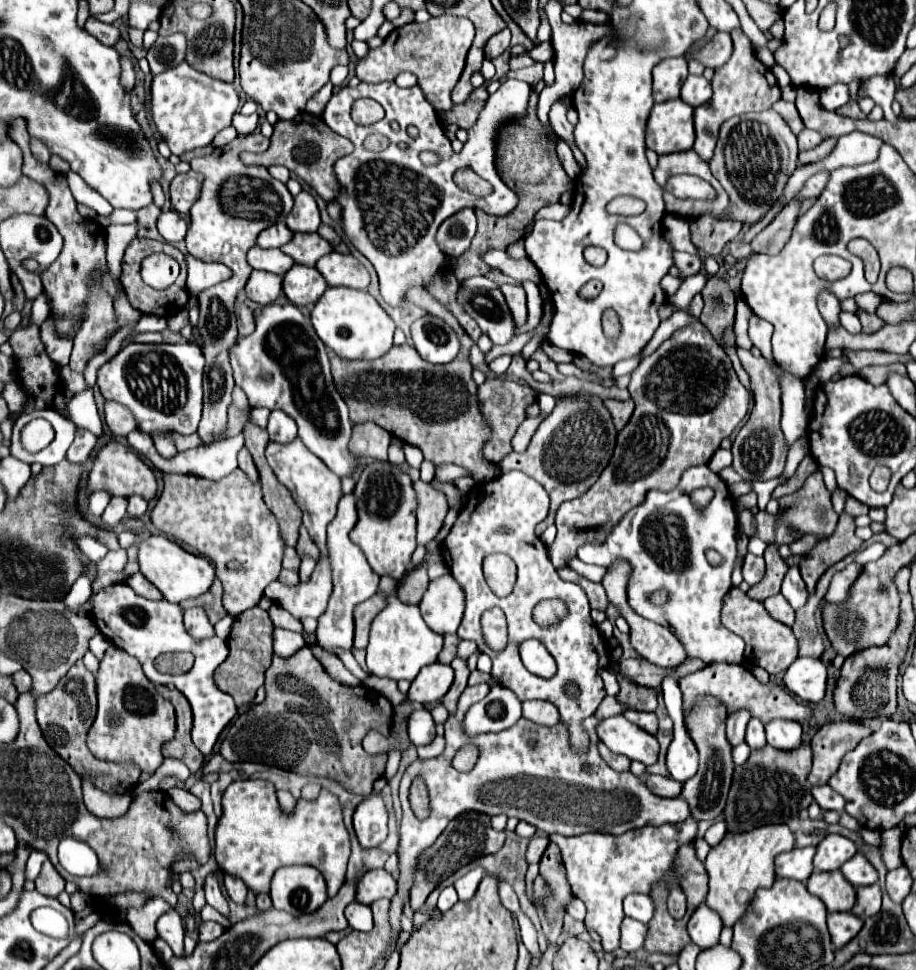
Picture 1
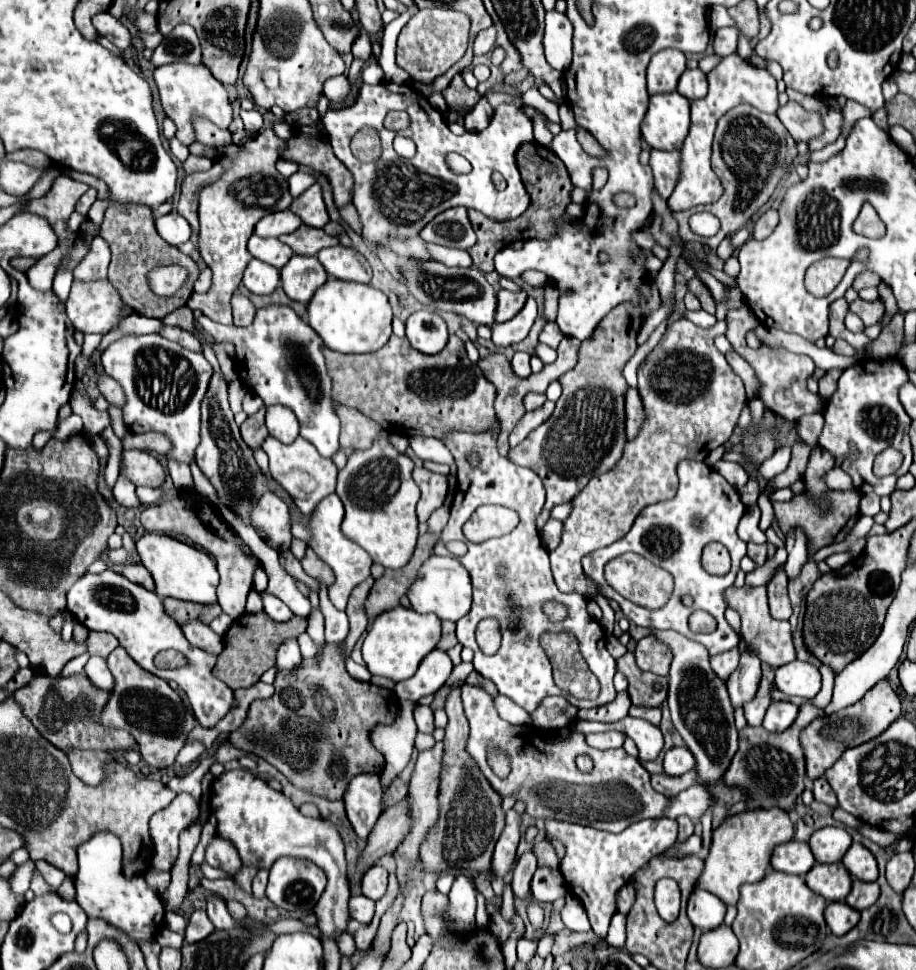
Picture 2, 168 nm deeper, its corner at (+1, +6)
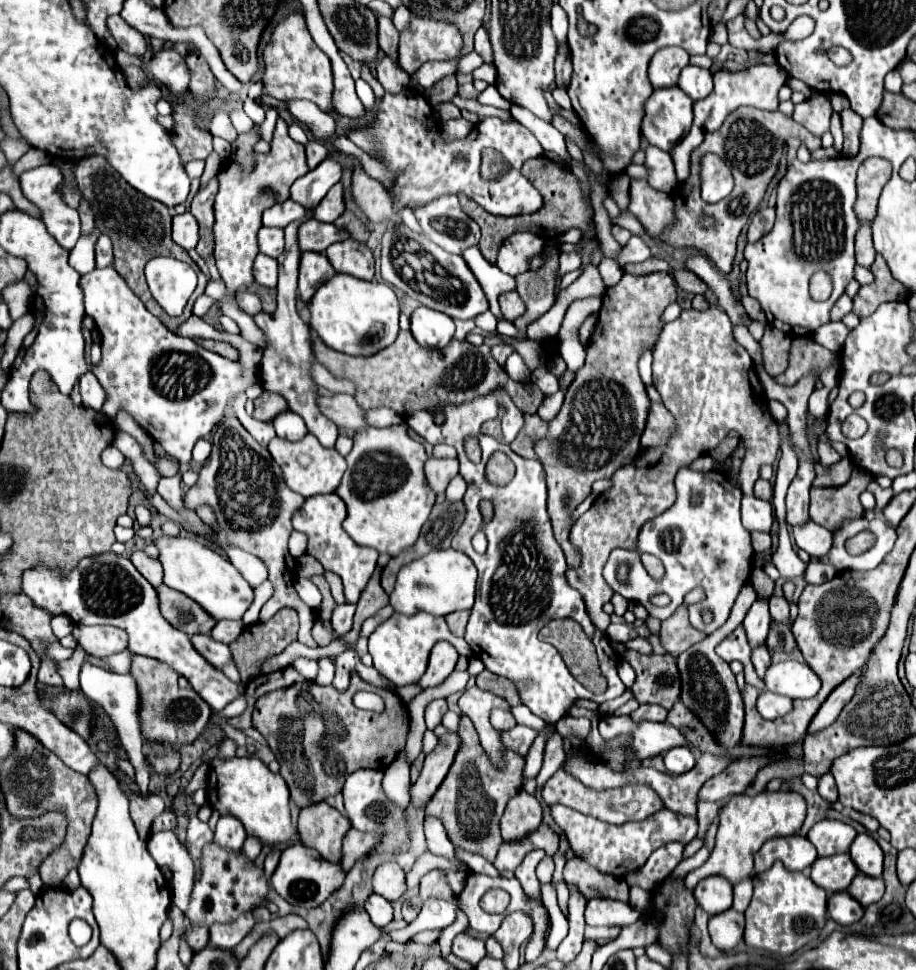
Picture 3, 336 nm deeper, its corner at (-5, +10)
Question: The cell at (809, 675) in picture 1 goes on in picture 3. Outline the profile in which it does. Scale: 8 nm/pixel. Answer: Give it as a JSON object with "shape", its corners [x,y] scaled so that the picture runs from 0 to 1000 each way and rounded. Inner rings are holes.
{"shape":[[[871,679],[842,684],[835,695],[835,709],[846,715],[855,715],[859,720],[885,720],[894,713],[896,703],[892,695]]]}

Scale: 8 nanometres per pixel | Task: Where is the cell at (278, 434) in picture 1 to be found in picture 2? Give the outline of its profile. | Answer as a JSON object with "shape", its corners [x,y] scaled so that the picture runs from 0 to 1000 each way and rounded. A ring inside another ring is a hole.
{"shape":[[[294,419],[291,421],[291,443],[305,456],[318,458],[326,449],[324,429],[311,419]]]}

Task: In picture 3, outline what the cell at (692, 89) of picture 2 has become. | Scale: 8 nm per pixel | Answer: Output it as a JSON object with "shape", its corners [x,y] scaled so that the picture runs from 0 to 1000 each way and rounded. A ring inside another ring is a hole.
{"shape":[[[750,68],[743,78],[741,78],[741,91],[754,101],[754,103],[765,103],[776,97],[778,93],[778,82],[776,74],[763,68]]]}

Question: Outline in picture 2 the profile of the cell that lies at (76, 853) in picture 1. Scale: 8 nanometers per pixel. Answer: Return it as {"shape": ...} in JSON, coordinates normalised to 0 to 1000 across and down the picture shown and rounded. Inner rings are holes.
{"shape":[[[108,858],[84,874],[86,899],[82,903],[84,932],[97,946],[115,946],[134,957],[147,971],[169,965],[176,959],[180,936],[176,926],[160,913],[154,901],[136,905],[132,899],[132,868],[121,858]]]}

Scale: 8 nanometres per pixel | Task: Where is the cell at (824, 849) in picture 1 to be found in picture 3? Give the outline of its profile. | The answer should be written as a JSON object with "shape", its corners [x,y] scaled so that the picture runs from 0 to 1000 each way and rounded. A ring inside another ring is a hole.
{"shape":[[[896,845],[881,858],[881,866],[892,874],[894,882],[925,878],[933,862],[933,854],[918,845]]]}

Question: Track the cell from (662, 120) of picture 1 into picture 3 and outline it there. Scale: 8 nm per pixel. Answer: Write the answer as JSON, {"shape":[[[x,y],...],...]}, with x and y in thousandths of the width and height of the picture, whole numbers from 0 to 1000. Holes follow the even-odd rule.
{"shape":[[[719,91],[713,93],[704,105],[704,120],[700,138],[711,151],[726,157],[733,155],[754,132],[757,126],[757,103],[743,91]]]}

